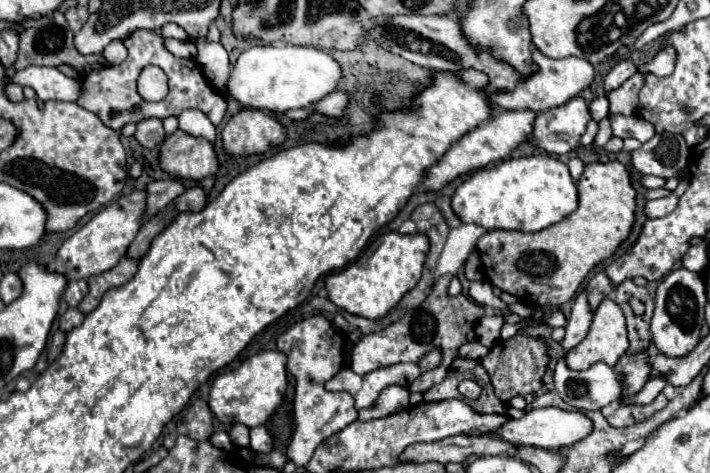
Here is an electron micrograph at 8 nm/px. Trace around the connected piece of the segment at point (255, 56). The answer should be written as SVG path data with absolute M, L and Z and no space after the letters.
M255 45L245 49L235 65L231 65L223 95L237 101L241 107L285 113L323 99L335 91L339 79L341 67L325 51L297 45Z

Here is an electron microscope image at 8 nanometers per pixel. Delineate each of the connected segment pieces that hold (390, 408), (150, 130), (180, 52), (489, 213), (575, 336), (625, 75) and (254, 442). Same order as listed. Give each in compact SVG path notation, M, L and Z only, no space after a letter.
M389 385L387 389L381 391L381 395L373 407L359 411L359 419L369 421L369 419L387 417L387 415L393 415L393 413L403 411L407 407L409 407L409 390L399 387L399 385Z
M149 119L149 121L141 121L137 123L135 135L133 135L143 147L157 147L163 143L165 139L165 131L163 131L163 123L157 119Z
M165 39L163 45L165 45L167 51L171 51L177 57L189 57L189 59L197 57L197 49L195 49L195 45L191 41L183 43L183 41L177 41L177 39Z
M529 155L519 159L507 159L501 161L495 167L479 169L471 173L451 197L451 207L455 215L463 223L475 223L491 229L515 229L515 231L541 231L553 223L559 223L563 217L573 213L577 209L577 185L569 175L569 169L565 163L561 163L557 157L551 155Z
M581 291L573 303L571 315L569 315L569 323L565 327L565 339L563 339L563 349L569 351L573 349L573 345L579 345L583 341L583 337L587 335L589 327L591 327L591 319L593 319L593 311L589 307L587 301L587 291Z
M621 59L621 61L617 61L617 63L611 67L611 71L609 71L607 79L605 79L605 89L611 91L611 89L619 87L623 81L627 81L631 75L635 75L635 71L637 71L637 67L635 67L635 63L633 63L631 59Z
M263 425L251 429L251 443L249 443L249 449L255 451L255 453L271 453L273 443L271 443L271 437L269 437L269 433L267 433L267 429L265 429Z

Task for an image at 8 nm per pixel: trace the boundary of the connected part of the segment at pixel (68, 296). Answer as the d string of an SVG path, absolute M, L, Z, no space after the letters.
M69 281L67 289L65 289L65 301L69 303L69 307L77 307L79 301L87 295L87 281Z

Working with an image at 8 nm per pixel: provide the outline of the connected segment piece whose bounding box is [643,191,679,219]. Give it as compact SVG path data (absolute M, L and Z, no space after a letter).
M673 191L671 195L667 195L667 197L663 197L663 199L655 199L655 201L647 201L645 203L645 215L647 217L665 217L665 215L669 215L675 207L677 207L677 201L679 201L679 191Z

